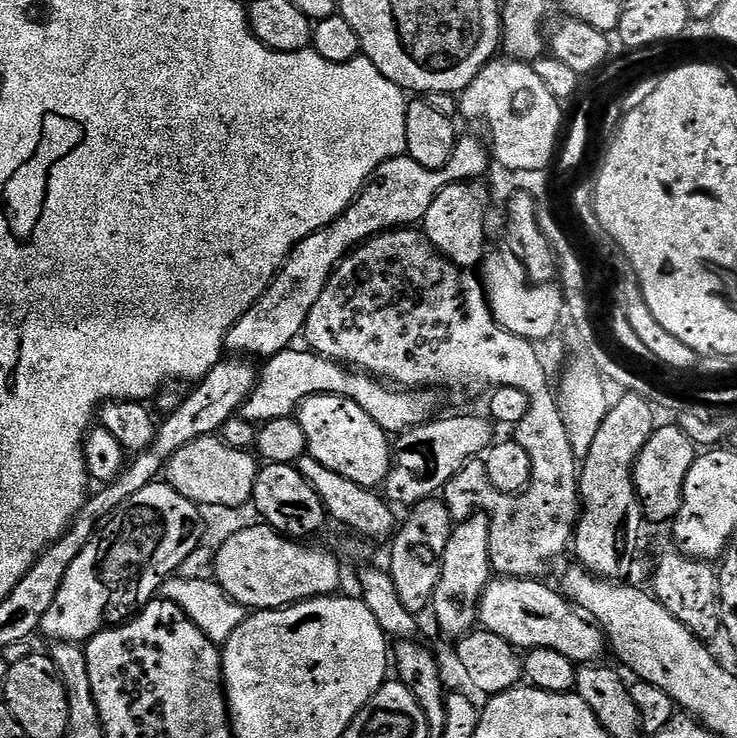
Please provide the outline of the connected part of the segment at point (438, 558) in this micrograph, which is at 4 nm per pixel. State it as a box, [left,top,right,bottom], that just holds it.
[386,498,454,614]

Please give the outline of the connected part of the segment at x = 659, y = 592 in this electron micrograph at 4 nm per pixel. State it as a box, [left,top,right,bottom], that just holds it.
[651,550,721,641]

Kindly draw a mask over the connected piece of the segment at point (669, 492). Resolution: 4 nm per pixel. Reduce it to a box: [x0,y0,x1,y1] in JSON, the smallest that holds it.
[632,423,698,524]

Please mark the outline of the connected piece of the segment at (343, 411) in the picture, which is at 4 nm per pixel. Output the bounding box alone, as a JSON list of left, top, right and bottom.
[298,396,394,490]

